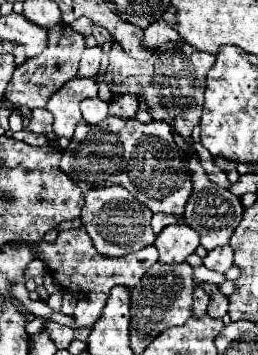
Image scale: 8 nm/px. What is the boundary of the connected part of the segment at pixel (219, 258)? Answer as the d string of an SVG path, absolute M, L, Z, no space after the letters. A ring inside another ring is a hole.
M224 245L224 247L218 247L218 249L212 249L206 257L204 257L204 267L208 267L210 271L218 271L218 273L226 273L234 261L232 261L232 249L230 245Z

